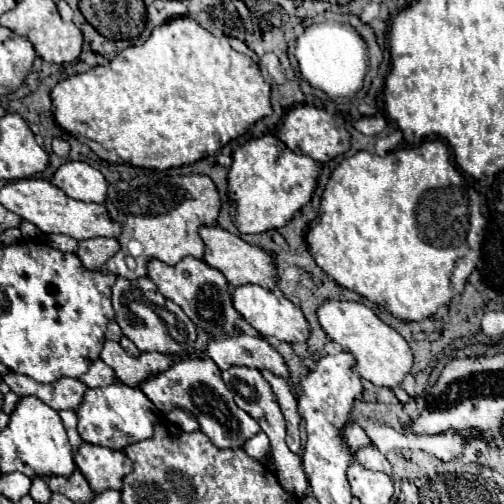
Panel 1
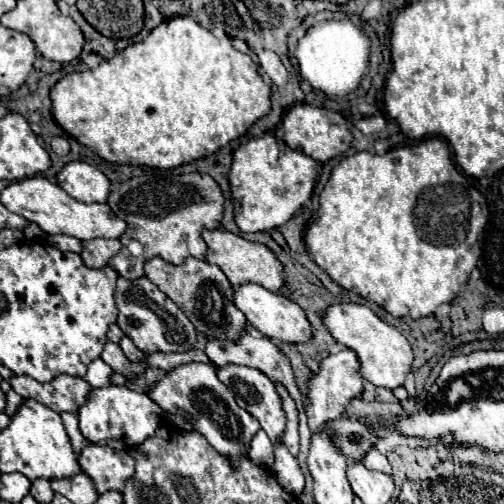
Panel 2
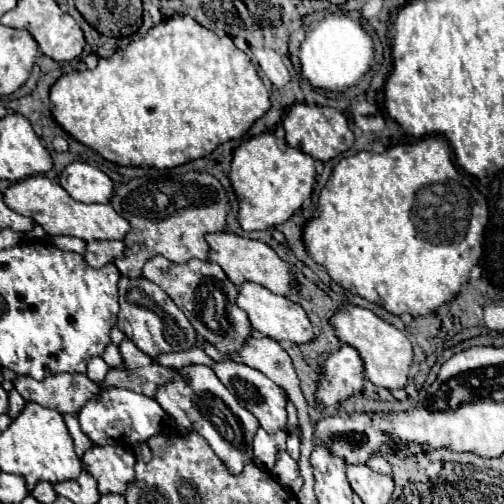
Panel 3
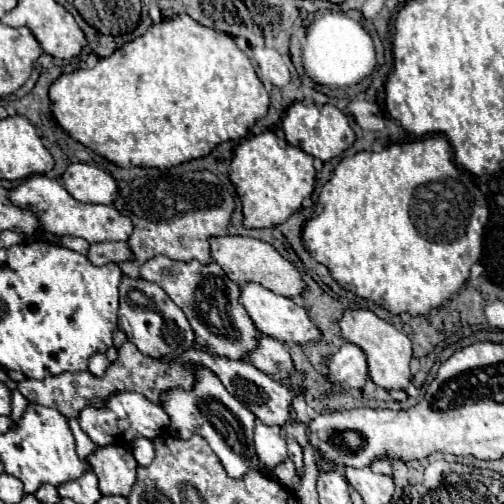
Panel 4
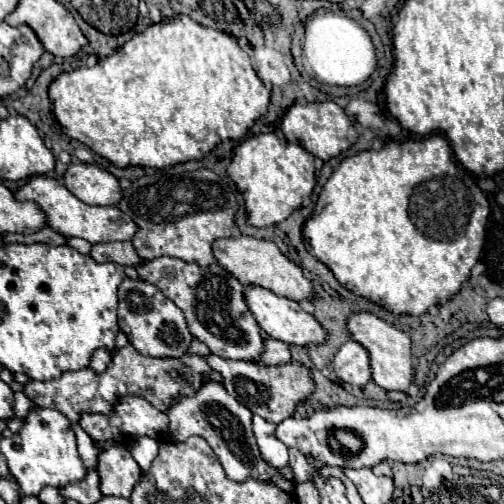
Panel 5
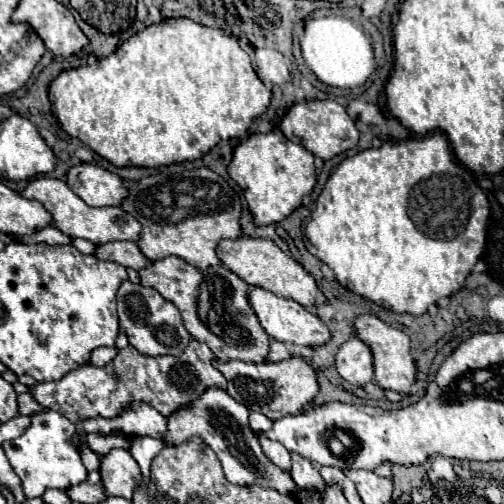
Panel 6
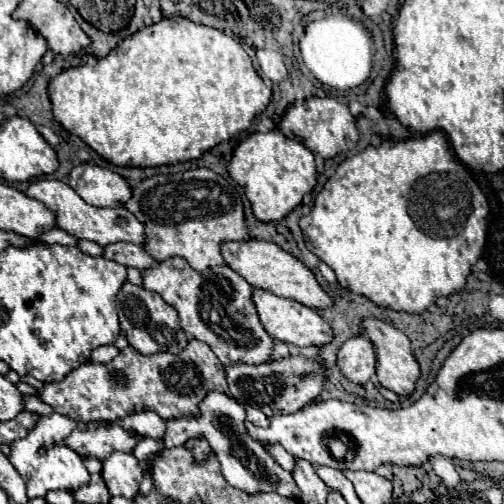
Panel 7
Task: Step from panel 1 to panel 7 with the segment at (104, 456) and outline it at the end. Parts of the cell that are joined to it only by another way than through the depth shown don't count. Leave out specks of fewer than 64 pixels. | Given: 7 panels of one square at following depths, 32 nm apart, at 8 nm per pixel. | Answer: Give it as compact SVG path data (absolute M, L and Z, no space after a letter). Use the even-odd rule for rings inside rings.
M112 452L112 456L104 460L102 478L112 496L134 498L138 494L138 486L146 470L148 466L142 466L142 462L134 454Z

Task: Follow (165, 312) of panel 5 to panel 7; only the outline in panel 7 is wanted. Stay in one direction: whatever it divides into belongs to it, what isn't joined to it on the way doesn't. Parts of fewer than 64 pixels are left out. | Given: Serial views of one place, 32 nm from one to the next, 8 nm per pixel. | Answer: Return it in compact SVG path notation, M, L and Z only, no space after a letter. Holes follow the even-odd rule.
M126 282L118 292L118 318L120 330L128 338L130 346L140 354L156 354L156 352L182 352L188 344L186 334L180 328L176 310L166 304L156 292L148 292L142 286L134 286Z

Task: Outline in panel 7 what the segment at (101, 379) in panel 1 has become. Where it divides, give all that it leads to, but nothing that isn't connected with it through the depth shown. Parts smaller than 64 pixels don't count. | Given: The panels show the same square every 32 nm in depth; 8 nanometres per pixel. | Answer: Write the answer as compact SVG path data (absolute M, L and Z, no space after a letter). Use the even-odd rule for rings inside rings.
M100 346L96 348L96 352L92 352L92 362L100 362L106 364L108 360L118 356L118 348L116 346Z

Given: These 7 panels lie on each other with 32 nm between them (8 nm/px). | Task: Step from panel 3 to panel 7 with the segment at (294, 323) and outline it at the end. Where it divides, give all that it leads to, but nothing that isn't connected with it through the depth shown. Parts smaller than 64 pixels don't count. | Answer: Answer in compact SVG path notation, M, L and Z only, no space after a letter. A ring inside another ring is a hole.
M256 288L254 290L254 304L256 304L256 310L258 310L258 316L266 328L266 332L280 340L280 342L286 342L286 344L294 344L294 346L300 346L300 348L306 348L306 346L324 346L328 344L334 334L332 334L332 328L322 320L322 316L300 304L300 302L294 302L294 300L288 300L288 298L280 298L268 290L260 290Z

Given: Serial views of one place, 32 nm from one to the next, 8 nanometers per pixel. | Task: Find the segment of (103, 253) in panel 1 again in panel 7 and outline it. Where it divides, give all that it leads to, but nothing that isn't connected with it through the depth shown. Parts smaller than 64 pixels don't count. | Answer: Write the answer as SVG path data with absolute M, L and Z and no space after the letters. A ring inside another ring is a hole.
M116 242L116 244L104 246L104 256L110 258L110 260L116 260L118 264L134 266L134 268L140 268L140 270L154 268L154 266L160 264L142 246L136 246L136 244L130 244L130 242Z

